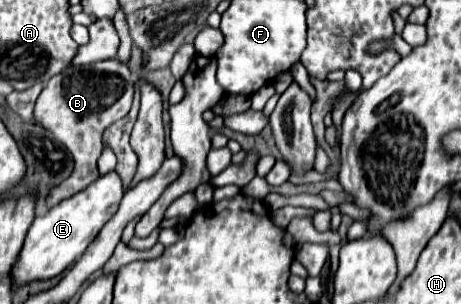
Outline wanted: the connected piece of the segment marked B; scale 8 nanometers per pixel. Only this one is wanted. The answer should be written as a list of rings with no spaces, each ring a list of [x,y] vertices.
[[[117,58],[101,60],[95,64],[69,66],[47,82],[35,104],[35,120],[43,124],[43,128],[53,132],[55,138],[63,142],[75,158],[75,168],[71,176],[63,180],[63,184],[51,188],[51,192],[47,194],[47,208],[53,208],[65,198],[71,198],[73,194],[81,192],[83,188],[87,188],[87,184],[99,178],[97,158],[103,152],[103,130],[115,120],[127,116],[133,102],[133,92],[135,74],[129,70],[127,64],[119,62]]]

